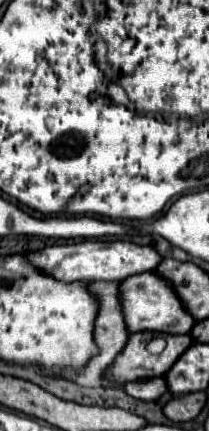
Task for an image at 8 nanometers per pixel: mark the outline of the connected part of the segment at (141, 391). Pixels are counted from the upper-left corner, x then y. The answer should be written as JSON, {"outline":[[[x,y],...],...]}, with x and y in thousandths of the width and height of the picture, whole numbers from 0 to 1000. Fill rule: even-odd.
{"outline":[[[785,872],[718,877],[718,882],[641,882],[603,891],[603,910],[612,919],[660,923],[660,928],[746,928],[785,910],[804,910],[804,891]]]}

